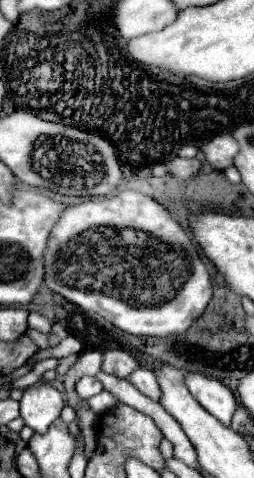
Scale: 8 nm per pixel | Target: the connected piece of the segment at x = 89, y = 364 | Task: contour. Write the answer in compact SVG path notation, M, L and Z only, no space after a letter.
M86 351L80 353L78 361L68 369L66 379L64 379L64 389L66 389L67 404L78 411L80 407L80 398L76 394L76 383L84 377L84 375L96 375L100 371L102 365L102 353L100 351Z

